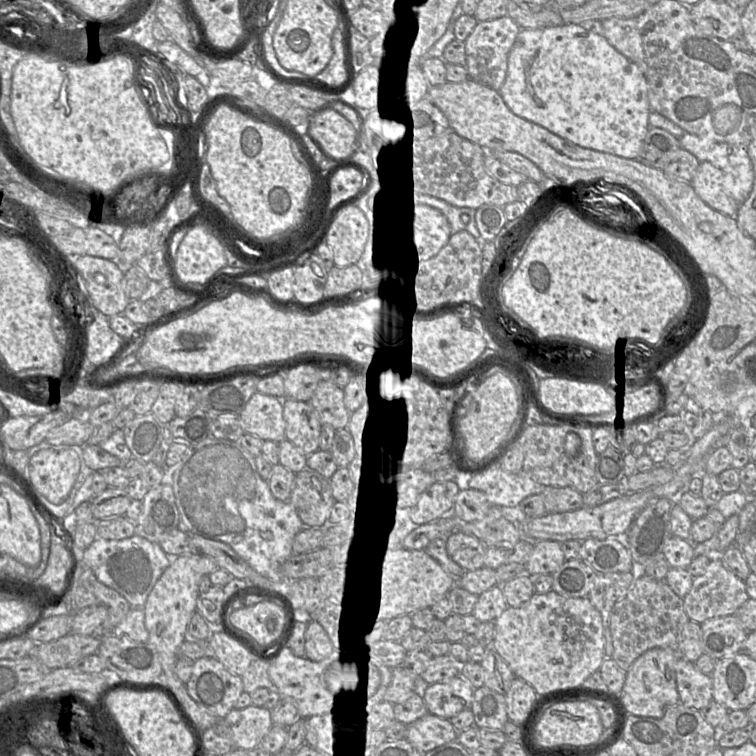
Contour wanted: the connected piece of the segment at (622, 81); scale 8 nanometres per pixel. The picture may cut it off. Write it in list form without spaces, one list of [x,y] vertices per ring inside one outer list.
[[[562,23],[536,29],[521,29],[515,44],[513,45],[507,61],[507,73],[505,81],[499,89],[503,101],[507,107],[517,116],[538,124],[550,132],[572,143],[592,150],[613,154],[627,159],[638,159],[649,125],[651,110],[648,99],[648,83],[641,69],[627,57],[615,49],[604,35],[586,30],[580,24]]]

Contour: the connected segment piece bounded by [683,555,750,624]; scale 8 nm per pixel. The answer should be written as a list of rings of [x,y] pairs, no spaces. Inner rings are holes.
[[[715,555],[706,571],[694,577],[692,587],[683,598],[684,608],[691,621],[699,624],[712,618],[732,616],[750,597],[747,594],[745,581],[733,574],[721,561],[720,555]]]

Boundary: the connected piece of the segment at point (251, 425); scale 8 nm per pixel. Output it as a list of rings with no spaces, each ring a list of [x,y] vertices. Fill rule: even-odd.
[[[255,392],[239,418],[246,433],[263,441],[280,443],[286,439],[283,401],[277,397]]]

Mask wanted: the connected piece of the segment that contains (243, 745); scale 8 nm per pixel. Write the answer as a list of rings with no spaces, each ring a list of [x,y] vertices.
[[[253,705],[232,709],[223,721],[231,730],[235,748],[246,751],[257,748],[273,725],[271,712],[264,707]]]

